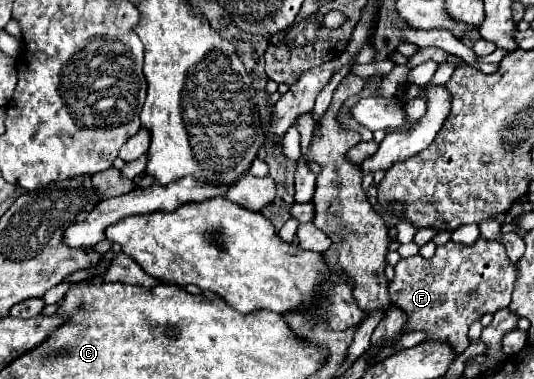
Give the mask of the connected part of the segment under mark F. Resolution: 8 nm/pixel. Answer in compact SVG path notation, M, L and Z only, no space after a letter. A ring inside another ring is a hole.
M478 239L474 245L462 245L448 241L446 245L436 249L436 255L432 259L422 259L422 255L410 257L410 259L400 259L400 263L394 267L396 275L388 285L390 301L394 307L402 309L406 313L406 331L424 331L428 341L440 341L448 343L456 355L460 355L468 345L468 327L478 321L484 313L496 313L498 309L504 309L510 305L510 295L514 281L518 277L518 265L514 265L506 257L506 249L498 241L486 241Z

